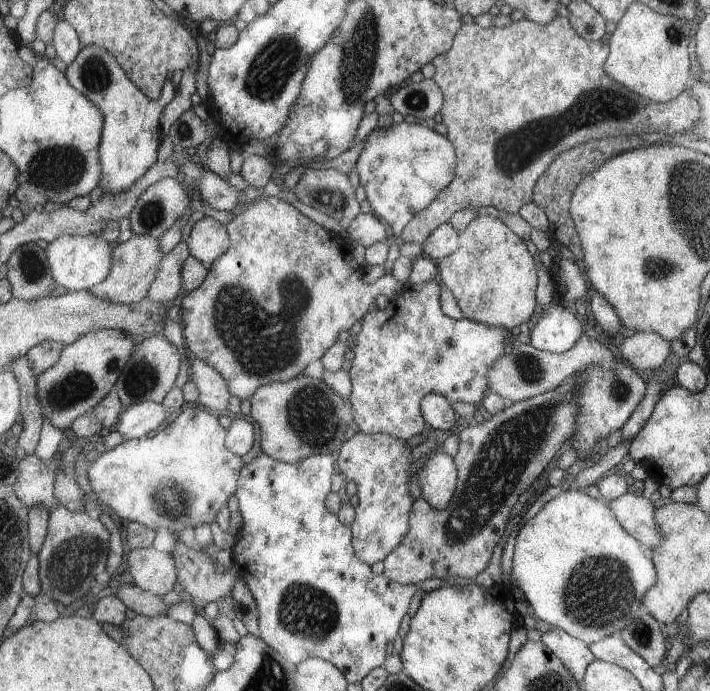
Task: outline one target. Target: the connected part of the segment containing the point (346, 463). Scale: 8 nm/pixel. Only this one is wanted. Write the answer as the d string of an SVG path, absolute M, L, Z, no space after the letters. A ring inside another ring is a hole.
M357 430L335 453L342 476L353 480L357 486L358 503L350 524L352 548L356 556L369 566L381 562L409 528L409 510L414 500L409 495L409 484L405 480L405 470L409 468L409 450L405 444L405 440L397 440L387 434L363 434Z

